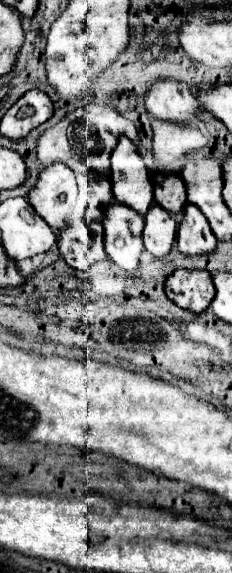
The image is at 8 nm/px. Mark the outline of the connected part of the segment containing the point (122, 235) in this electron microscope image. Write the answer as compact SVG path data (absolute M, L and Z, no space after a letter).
M110 202L104 218L104 250L112 262L124 270L134 270L140 260L144 216L120 202Z

